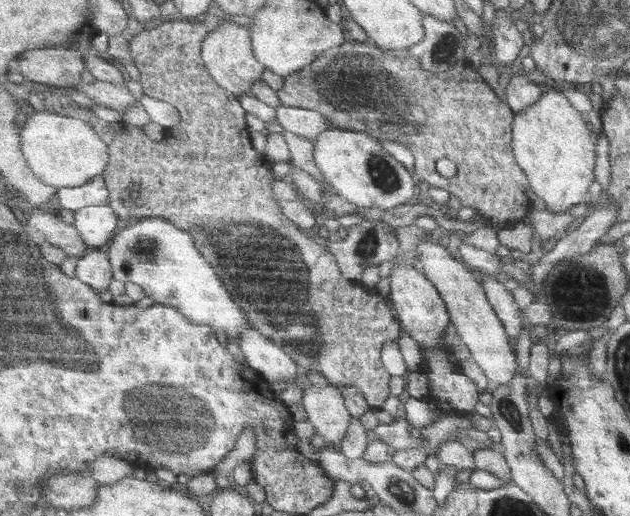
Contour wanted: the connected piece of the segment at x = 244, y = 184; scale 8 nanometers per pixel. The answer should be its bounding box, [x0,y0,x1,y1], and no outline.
[30,17,403,408]

